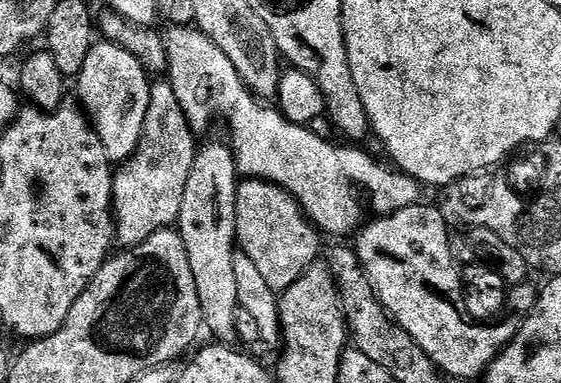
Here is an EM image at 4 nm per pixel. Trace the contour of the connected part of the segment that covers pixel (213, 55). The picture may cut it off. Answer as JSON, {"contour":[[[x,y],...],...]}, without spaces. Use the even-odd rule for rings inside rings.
{"contour":[[[174,25],[172,27],[166,28],[163,33],[163,40],[165,42],[165,59],[167,62],[167,80],[169,86],[175,91],[175,99],[179,101],[179,107],[183,109],[183,115],[187,119],[187,123],[193,130],[194,134],[201,135],[209,129],[209,124],[212,123],[216,117],[222,117],[225,120],[225,125],[229,128],[228,140],[231,142],[231,148],[233,150],[233,158],[237,164],[237,172],[242,178],[245,179],[256,179],[258,181],[267,181],[270,185],[277,185],[280,189],[286,189],[289,194],[297,202],[300,203],[301,209],[306,215],[308,220],[312,221],[313,228],[320,231],[326,236],[331,235],[333,239],[345,239],[345,236],[352,236],[363,224],[365,218],[363,219],[363,209],[357,198],[353,195],[353,165],[357,171],[358,177],[363,181],[368,181],[371,184],[371,197],[369,199],[372,209],[376,212],[376,216],[382,217],[387,214],[393,214],[395,211],[403,211],[403,207],[411,207],[412,205],[422,204],[423,197],[421,197],[421,192],[423,192],[423,186],[420,181],[415,180],[411,175],[407,175],[403,170],[396,167],[389,166],[377,161],[375,158],[371,157],[365,151],[353,151],[352,146],[343,145],[343,148],[339,149],[333,144],[324,141],[317,133],[312,133],[314,130],[312,128],[306,127],[304,125],[296,125],[287,120],[286,117],[282,117],[280,112],[276,108],[270,107],[268,109],[268,104],[262,103],[256,95],[254,95],[247,86],[243,83],[243,79],[239,79],[239,73],[235,71],[235,67],[231,67],[231,59],[227,59],[227,55],[223,55],[223,51],[219,51],[219,47],[215,47],[215,43],[212,39],[203,32],[203,30],[196,27],[186,27],[184,25]]]}

